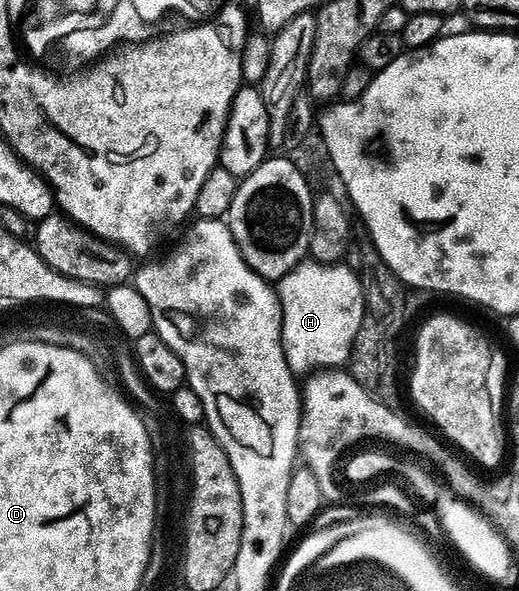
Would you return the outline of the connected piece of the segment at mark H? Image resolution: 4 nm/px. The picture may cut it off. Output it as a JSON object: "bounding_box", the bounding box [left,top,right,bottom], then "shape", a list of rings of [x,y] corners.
{"bounding_box":[275,259,364,375],"shape":[[[305,259],[280,278],[275,286],[282,311],[282,347],[293,374],[312,375],[317,371],[332,371],[351,358],[356,336],[364,322],[364,285],[361,278],[356,278],[346,266],[344,263],[322,265]]]}

